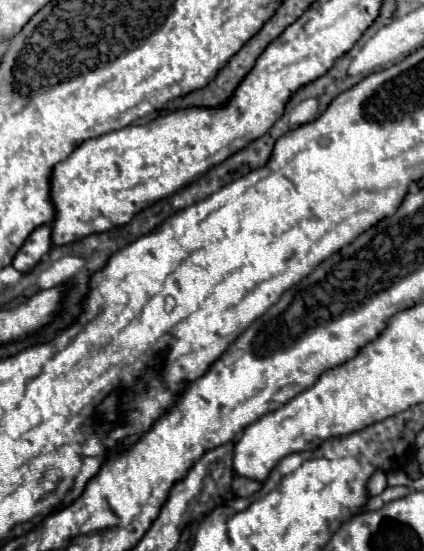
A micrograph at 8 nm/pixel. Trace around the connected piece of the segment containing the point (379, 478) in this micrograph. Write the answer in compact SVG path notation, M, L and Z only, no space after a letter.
M378 469L370 479L368 479L368 483L366 483L366 489L368 489L368 493L374 497L374 495L380 495L384 489L386 489L386 475L384 475L384 471L382 469Z

